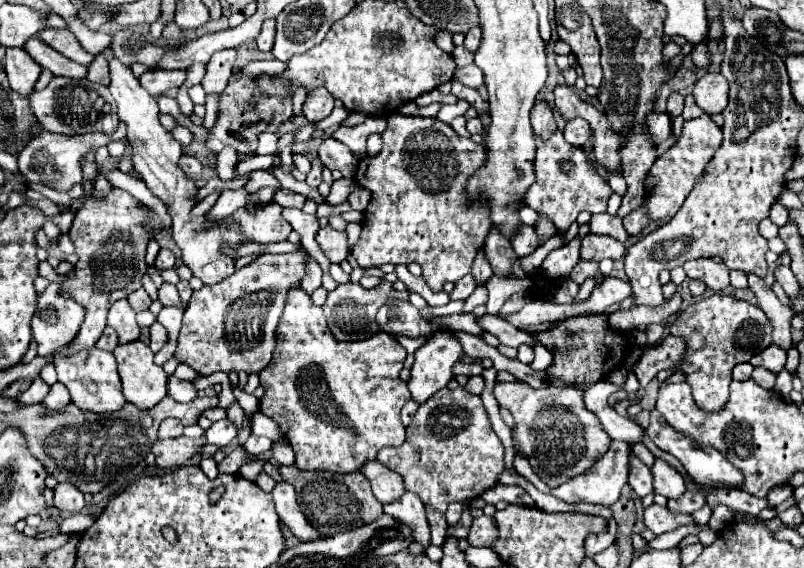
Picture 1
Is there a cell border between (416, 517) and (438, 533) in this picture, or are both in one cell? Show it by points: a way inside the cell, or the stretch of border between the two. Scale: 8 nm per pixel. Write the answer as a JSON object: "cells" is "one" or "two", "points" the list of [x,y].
{"cells":"two","points":[[425,507],[426,516],[431,530],[431,544]]}

